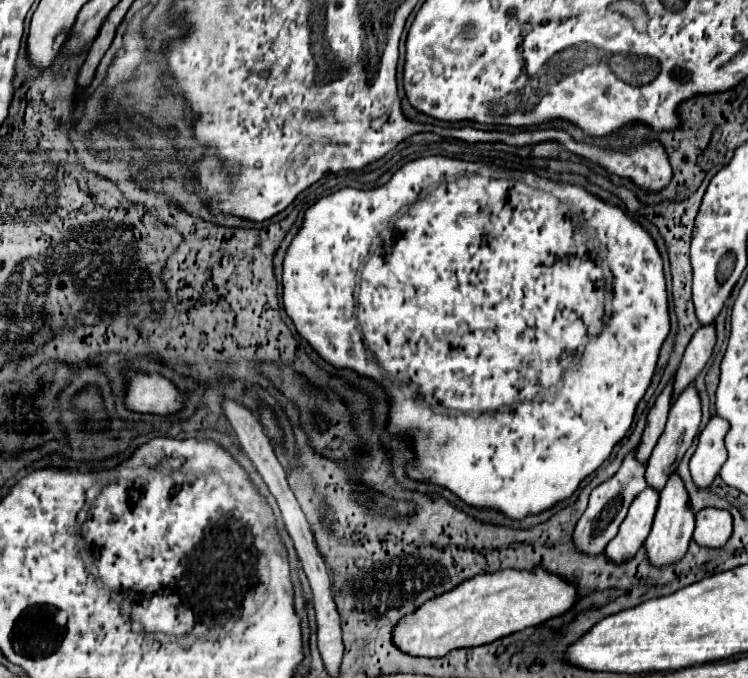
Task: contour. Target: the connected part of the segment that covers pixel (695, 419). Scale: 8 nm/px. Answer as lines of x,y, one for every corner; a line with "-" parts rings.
690,384
682,394
680,398
672,404
670,408
670,414
668,414
668,424
666,424
666,430
664,434
660,436
650,460
648,460
648,466
646,466
646,484
650,488
654,488
656,492
662,492
662,488
666,486
668,478
676,472
684,452
690,448
694,436
698,434
698,426
700,426
700,398
698,398
698,392
694,388
694,384

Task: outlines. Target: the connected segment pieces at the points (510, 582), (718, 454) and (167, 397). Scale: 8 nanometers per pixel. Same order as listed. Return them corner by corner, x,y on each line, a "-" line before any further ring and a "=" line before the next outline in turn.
504,570
504,572
494,572
494,574
480,574
480,576
466,580
464,584
456,586
452,592
446,592
444,596
438,596
436,600
428,600
428,604
420,606
412,616
406,616
400,622
400,626
396,626
394,640
400,650
404,650
412,656
436,658
436,656
444,656
456,648
488,644
506,634
524,630
528,626
536,626
544,620
564,614
566,610
570,610
570,606
574,602
576,602
576,588
572,588
570,584
564,584
564,580
560,580
560,576
548,576
548,572
=
712,416
698,438
698,448
690,458
690,474
698,490
708,490
726,462
728,454
724,448
724,436
728,428
726,420
=
130,374
128,408
136,412
172,414
182,406
182,394
158,374

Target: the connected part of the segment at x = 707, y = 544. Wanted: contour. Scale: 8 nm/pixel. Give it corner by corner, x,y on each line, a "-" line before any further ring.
704,508
696,514
694,542
704,548
722,548
732,536
732,516
726,510

